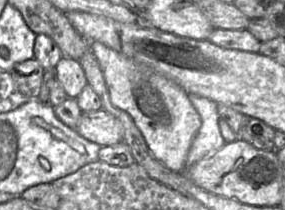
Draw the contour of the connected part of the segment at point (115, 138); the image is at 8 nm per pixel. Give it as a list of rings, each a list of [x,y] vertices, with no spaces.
[[[104,109],[82,112],[76,131],[85,139],[100,146],[114,145],[123,141],[119,123]]]

